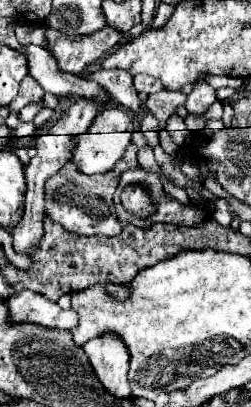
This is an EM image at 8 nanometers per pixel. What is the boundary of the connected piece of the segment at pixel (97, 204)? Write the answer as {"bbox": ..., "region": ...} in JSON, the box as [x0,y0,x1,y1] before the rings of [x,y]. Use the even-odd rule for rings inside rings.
{"bbox":[46,144,138,236],"region":[[[130,144],[122,156],[122,160],[116,164],[116,168],[108,174],[100,176],[86,176],[80,172],[72,162],[64,164],[62,170],[58,170],[54,176],[46,180],[46,214],[52,218],[52,222],[60,224],[64,230],[78,234],[78,236],[94,236],[94,234],[104,234],[104,236],[118,236],[122,232],[122,224],[118,216],[114,214],[114,190],[118,186],[120,174],[126,170],[138,168],[138,148]]]}

